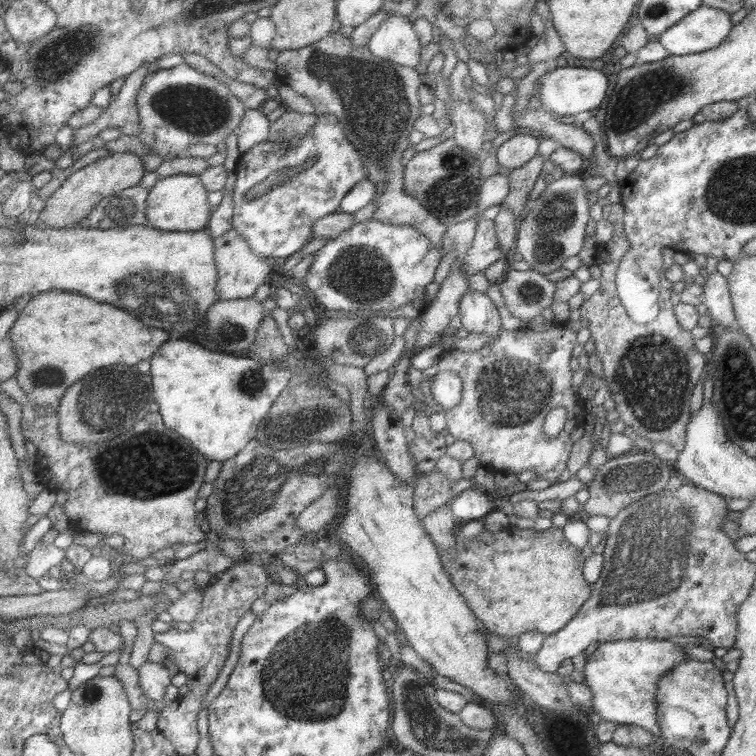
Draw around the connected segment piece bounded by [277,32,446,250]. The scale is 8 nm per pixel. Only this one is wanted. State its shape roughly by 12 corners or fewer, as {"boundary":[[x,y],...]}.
{"boundary":[[333,32],[284,51],[280,80],[339,118],[377,186],[373,218],[440,250],[403,190],[417,71]]}

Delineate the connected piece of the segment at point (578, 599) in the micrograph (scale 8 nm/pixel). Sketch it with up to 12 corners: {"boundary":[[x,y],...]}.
{"boundary":[[561,528],[439,552],[493,635],[553,634],[591,594]]}

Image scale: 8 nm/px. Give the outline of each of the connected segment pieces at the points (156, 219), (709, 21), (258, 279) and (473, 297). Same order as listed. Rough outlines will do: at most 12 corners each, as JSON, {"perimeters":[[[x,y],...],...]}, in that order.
{"perimeters":[[[197,174],[150,188],[149,226],[204,230],[214,212]],[[701,5],[658,42],[683,56],[722,44],[730,14]],[[237,228],[214,239],[221,300],[251,298],[273,264]],[[468,289],[458,306],[461,328],[497,338],[493,302]]]}

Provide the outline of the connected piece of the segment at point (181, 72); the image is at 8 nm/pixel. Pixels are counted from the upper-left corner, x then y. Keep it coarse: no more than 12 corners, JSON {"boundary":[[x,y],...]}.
{"boundary":[[186,62],[151,72],[138,138],[163,161],[224,143],[247,113]]}

